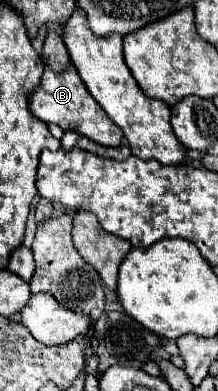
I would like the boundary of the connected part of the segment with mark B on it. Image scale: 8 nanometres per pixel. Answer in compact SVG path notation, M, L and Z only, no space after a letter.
M50 30L46 36L42 58L46 66L44 82L40 82L40 86L30 96L30 110L34 112L34 116L46 124L58 124L64 130L76 130L102 146L120 146L124 136L122 130L106 116L106 112L102 112L102 106L86 92L78 70L70 64L70 56L62 38L54 30Z

